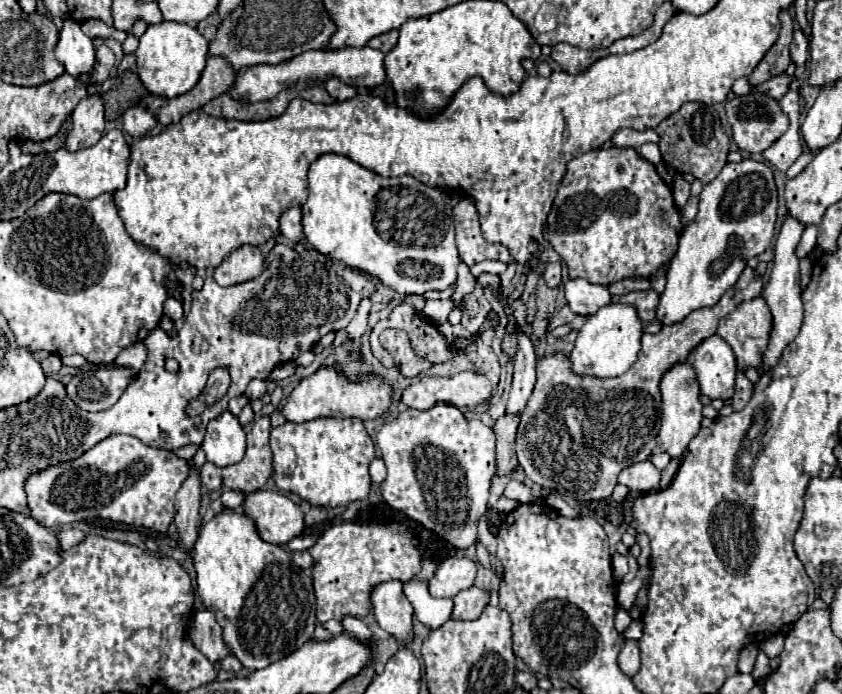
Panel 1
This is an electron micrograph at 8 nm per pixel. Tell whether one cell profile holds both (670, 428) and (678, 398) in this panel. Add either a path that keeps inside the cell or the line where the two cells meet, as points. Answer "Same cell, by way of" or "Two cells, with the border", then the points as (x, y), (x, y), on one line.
Same cell, by way of (680, 413)

